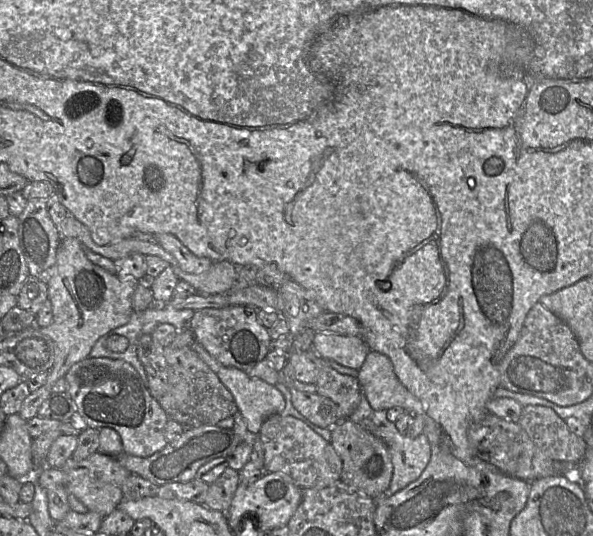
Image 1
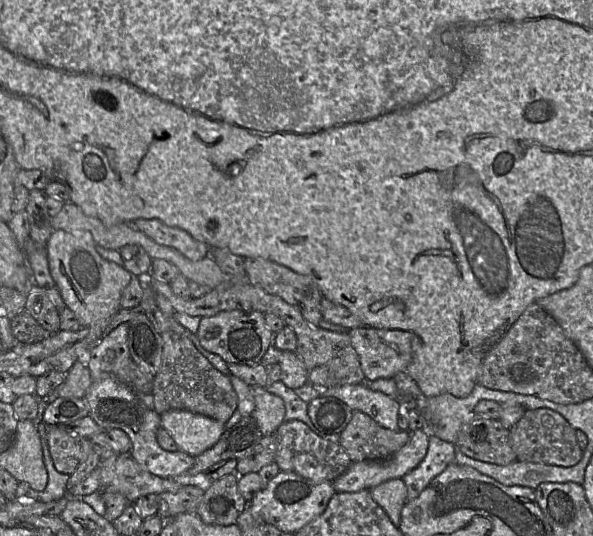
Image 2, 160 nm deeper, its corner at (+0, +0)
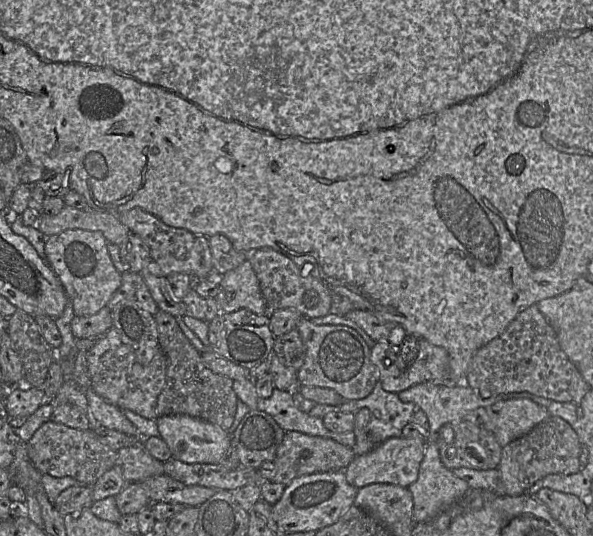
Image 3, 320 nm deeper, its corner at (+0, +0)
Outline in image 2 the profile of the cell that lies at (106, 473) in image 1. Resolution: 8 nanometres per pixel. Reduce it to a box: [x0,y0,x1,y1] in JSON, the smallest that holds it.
[97,454,182,504]

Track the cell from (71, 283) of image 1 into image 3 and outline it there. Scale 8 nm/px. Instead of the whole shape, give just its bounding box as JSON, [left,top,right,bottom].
[46,229,122,316]

